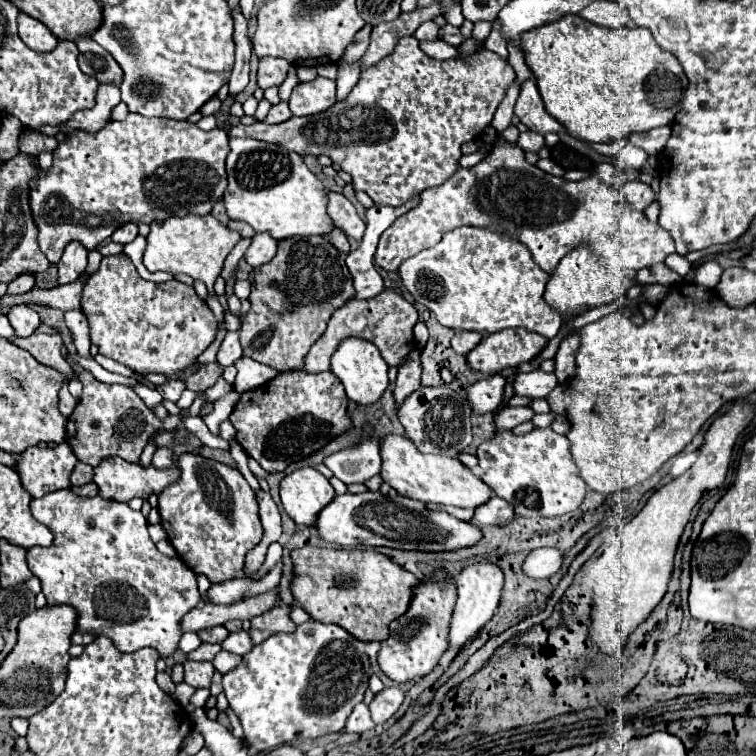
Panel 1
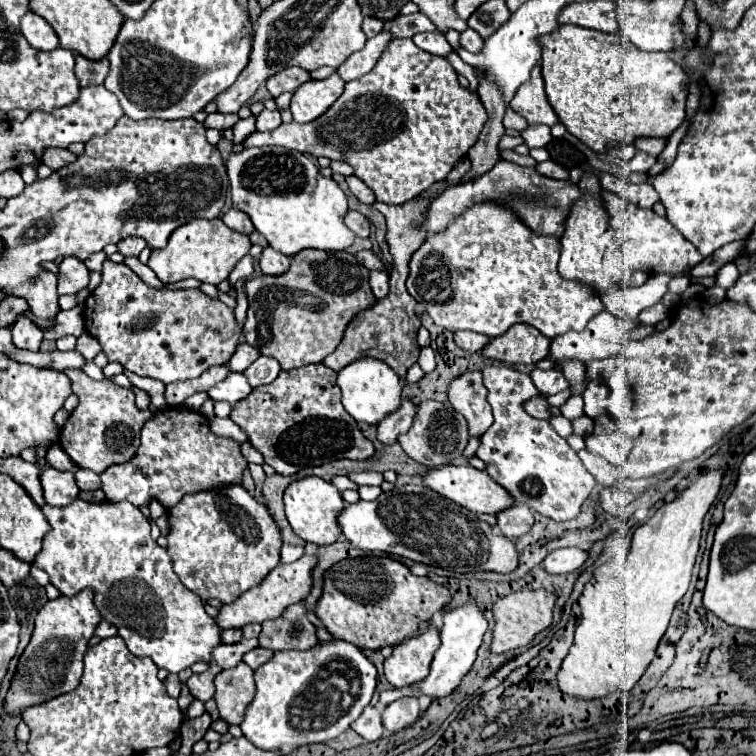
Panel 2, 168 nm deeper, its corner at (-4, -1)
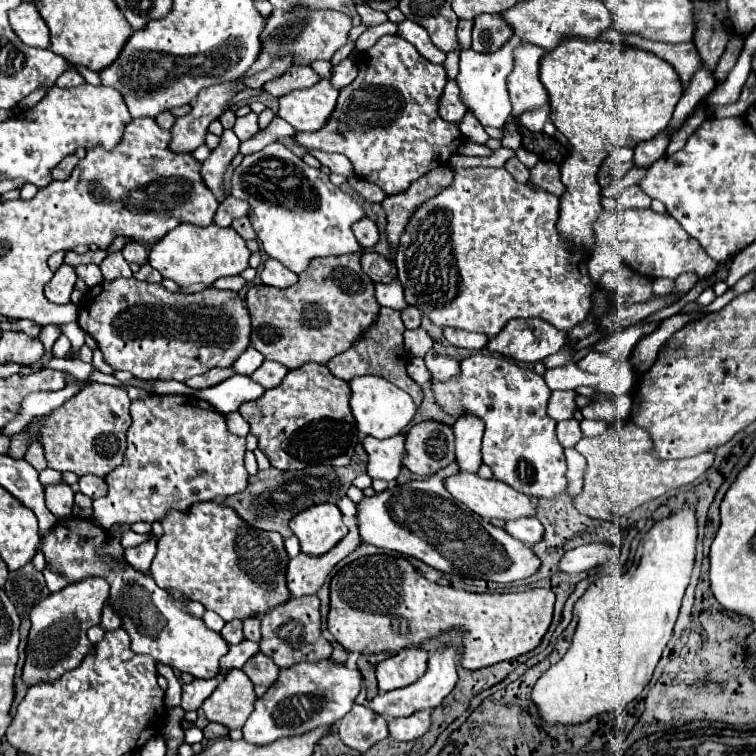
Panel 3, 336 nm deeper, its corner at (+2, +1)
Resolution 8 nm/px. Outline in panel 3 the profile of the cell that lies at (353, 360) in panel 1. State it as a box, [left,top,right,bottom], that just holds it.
[348,375,416,439]

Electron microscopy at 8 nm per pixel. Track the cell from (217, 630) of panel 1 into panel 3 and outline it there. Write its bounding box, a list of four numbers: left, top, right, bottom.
[220,621,244,645]

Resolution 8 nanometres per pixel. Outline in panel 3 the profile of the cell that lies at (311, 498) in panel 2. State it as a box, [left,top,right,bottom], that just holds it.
[290,503,348,555]

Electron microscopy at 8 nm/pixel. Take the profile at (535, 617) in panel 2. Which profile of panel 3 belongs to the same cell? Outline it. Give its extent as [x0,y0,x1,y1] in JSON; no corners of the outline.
[328,555,554,669]

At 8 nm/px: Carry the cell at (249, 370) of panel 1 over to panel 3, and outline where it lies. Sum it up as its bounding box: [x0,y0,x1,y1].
[252,359,288,389]

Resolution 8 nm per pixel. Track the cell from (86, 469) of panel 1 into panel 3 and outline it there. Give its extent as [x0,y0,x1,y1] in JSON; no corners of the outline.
[78,475,108,499]

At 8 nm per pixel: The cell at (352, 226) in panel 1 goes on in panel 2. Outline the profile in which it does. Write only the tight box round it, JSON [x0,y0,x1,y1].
[346,211,370,237]

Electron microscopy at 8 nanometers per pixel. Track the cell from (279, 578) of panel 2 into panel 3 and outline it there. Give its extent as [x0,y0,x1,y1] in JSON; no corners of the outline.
[286,519,360,599]

